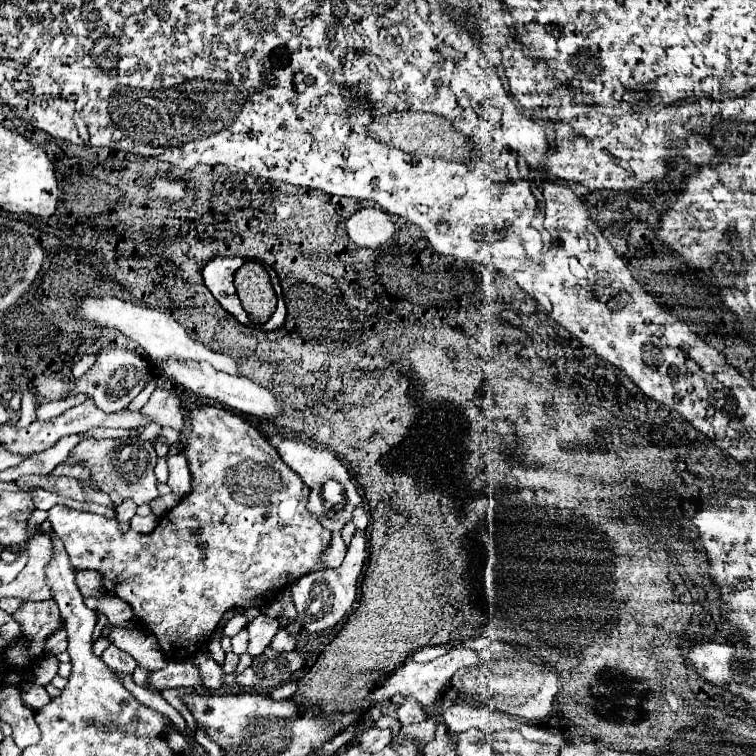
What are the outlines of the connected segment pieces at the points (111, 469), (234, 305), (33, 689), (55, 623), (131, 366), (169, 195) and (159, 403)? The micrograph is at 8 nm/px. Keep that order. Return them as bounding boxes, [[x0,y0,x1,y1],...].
[[70,437,158,505],[204,255,250,325],[22,683,50,711],[12,599,62,659],[68,347,150,413],[150,179,184,201],[142,387,186,429]]

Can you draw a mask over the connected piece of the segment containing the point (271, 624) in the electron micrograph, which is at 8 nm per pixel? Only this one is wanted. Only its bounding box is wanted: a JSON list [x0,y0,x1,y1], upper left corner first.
[248,615,278,657]

